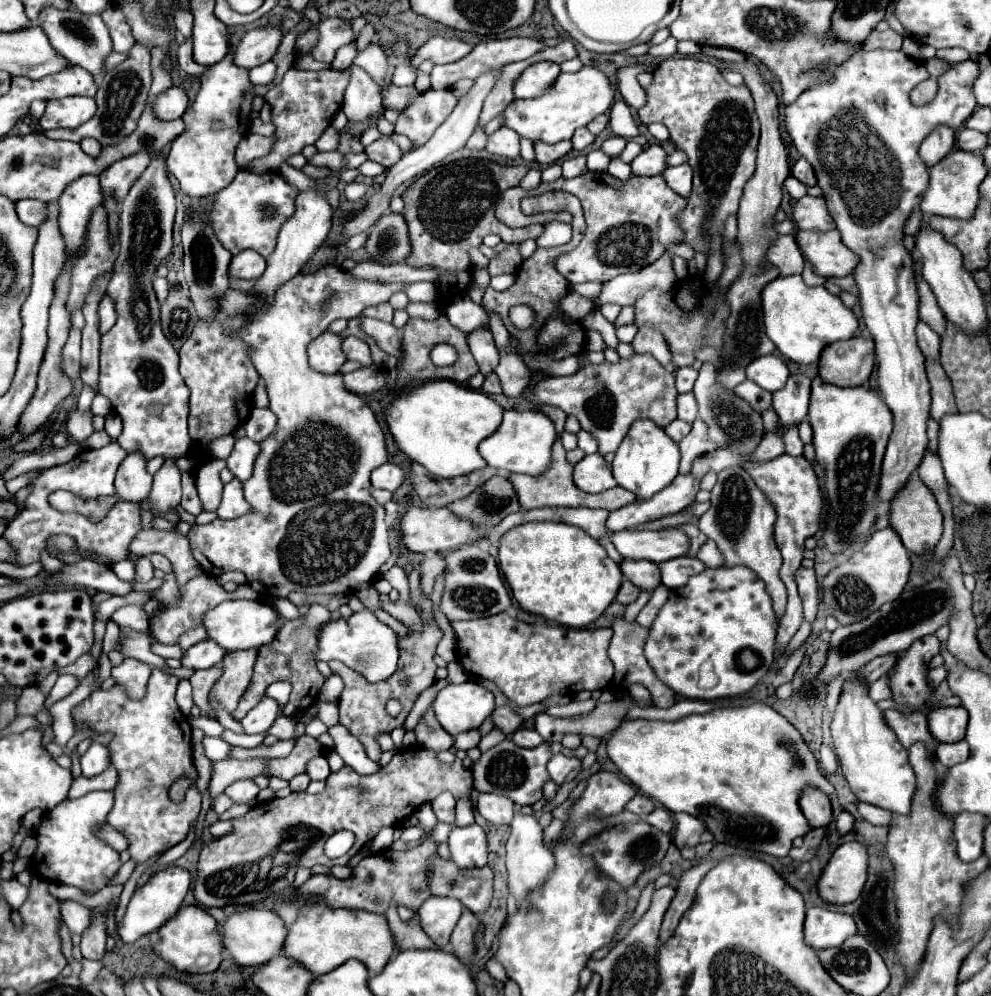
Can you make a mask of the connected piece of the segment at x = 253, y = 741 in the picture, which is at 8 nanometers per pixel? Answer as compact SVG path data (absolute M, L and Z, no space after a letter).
M225 730L223 732L223 740L225 742L229 742L232 746L240 746L243 748L253 748L259 746L264 738L266 737L266 733L261 734L235 734L235 732L231 732L231 730Z

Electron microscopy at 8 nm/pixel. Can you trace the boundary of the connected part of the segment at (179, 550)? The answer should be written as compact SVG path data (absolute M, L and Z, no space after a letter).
M141 530L135 534L135 538L129 544L129 552L137 556L149 556L153 552L159 552L167 556L173 564L173 572L177 576L177 586L183 588L191 578L199 576L203 570L191 556L189 540L177 536L175 530L163 532L163 530Z

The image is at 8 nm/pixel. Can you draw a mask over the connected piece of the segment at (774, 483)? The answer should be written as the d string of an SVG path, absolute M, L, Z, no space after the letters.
M781 454L775 460L763 462L763 464L753 464L753 462L743 462L743 468L751 474L751 478L755 480L757 488L767 496L767 500L773 504L775 512L777 512L777 522L775 522L775 542L777 548L781 550L783 556L783 566L781 566L781 580L787 586L789 592L789 602L787 602L787 610L783 620L779 622L777 628L777 652L785 650L787 642L791 640L791 636L799 630L801 622L803 622L803 610L801 610L801 598L797 592L797 584L795 584L795 572L801 566L803 560L803 550L805 550L805 540L809 536L815 536L821 528L821 514L823 514L823 494L819 488L819 478L813 470L813 466L803 458L795 458L789 454Z

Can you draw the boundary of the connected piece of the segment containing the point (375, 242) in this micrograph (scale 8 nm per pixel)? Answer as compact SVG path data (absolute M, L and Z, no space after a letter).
M383 214L369 232L369 240L365 244L371 260L379 260L383 264L401 262L407 256L407 226L403 214Z

